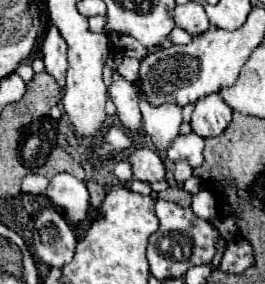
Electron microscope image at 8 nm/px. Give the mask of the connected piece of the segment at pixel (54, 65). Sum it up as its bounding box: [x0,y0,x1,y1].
[41,26,67,86]

